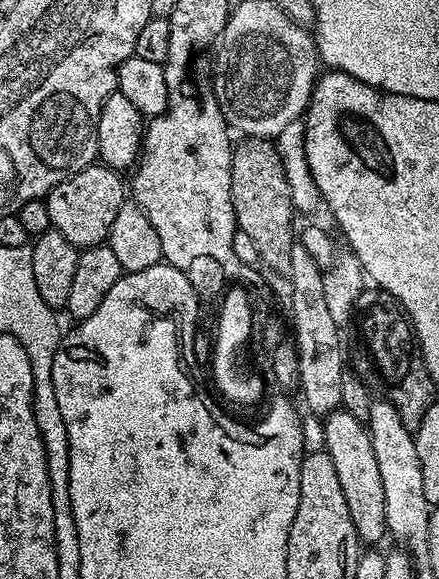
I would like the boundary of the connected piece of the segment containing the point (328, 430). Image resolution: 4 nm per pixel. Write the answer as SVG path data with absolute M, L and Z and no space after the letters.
M343 409L329 412L323 423L323 446L334 461L334 469L337 470L338 481L341 482L355 531L363 544L376 545L388 530L385 525L386 493L383 490L382 473L379 472L378 461L375 460L372 435L360 419Z

